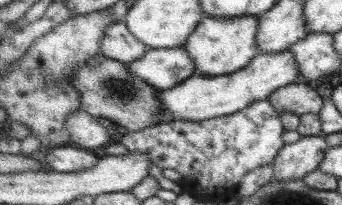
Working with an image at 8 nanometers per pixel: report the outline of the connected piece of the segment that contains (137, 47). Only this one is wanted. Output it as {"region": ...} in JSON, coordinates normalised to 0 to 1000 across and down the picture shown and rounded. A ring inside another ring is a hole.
{"region":[[[339,107],[307,151],[295,200],[295,259],[310,283],[374,317],[424,273],[439,239],[377,151],[363,107]]]}

